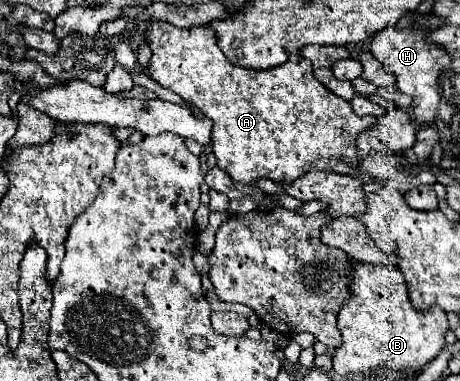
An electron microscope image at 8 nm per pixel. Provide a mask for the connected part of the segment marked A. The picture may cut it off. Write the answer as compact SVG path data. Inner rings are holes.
M151 22L145 30L145 42L151 48L151 62L149 72L155 82L163 88L173 90L185 102L199 108L207 118L213 120L213 134L211 134L211 148L217 158L217 166L225 170L235 182L251 184L257 178L269 178L273 182L287 182L291 184L301 174L309 170L329 170L351 177L360 177L363 182L375 182L349 164L359 160L355 138L359 132L373 126L373 116L357 116L351 110L351 104L327 90L315 76L313 66L299 54L291 54L289 60L277 68L269 70L249 70L241 68L227 60L227 56L217 46L217 36L213 28L199 26L199 28L175 28L167 22ZM347 158L349 164L341 162Z

